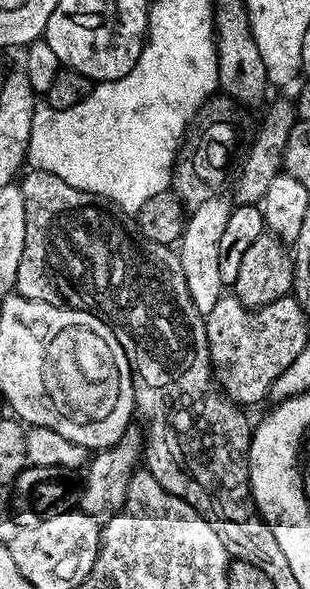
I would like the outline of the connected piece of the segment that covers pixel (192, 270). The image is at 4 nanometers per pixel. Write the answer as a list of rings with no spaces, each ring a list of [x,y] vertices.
[[[210,195],[205,201],[193,206],[192,212],[185,218],[181,240],[176,245],[191,301],[203,315],[210,313],[212,307],[216,307],[218,300],[224,296],[224,286],[220,279],[220,239],[224,235],[224,227],[232,208],[231,202],[227,201]]]

